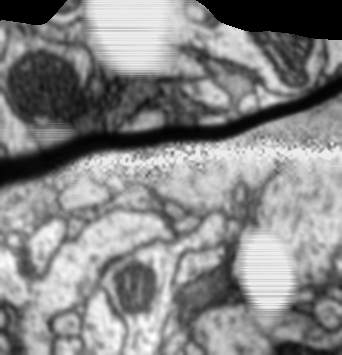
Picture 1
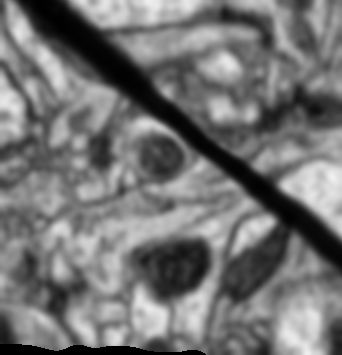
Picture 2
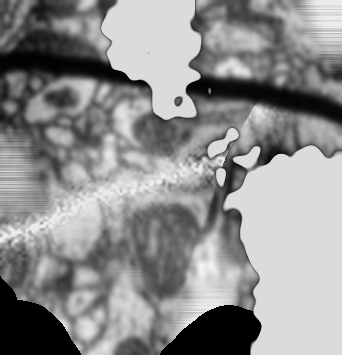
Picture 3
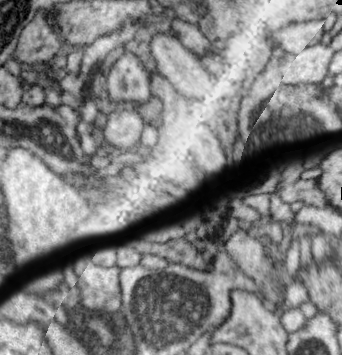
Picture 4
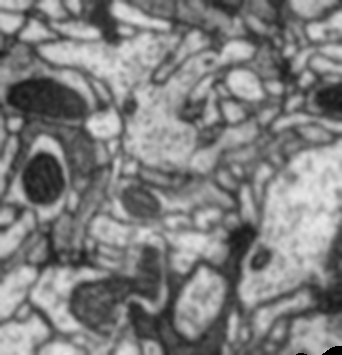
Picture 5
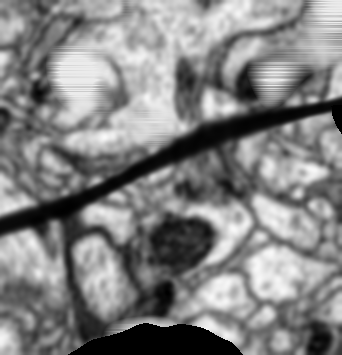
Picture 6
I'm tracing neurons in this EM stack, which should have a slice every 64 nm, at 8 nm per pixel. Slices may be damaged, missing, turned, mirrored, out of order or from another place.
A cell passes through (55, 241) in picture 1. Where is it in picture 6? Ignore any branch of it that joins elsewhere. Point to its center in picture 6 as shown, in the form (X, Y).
(277, 275)

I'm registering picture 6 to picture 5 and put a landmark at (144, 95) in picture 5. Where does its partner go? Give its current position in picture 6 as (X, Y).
(168, 63)

